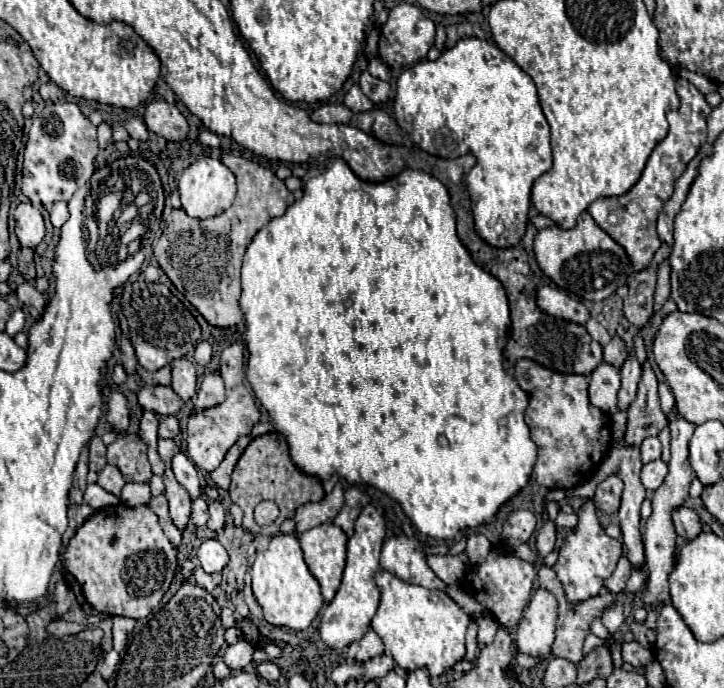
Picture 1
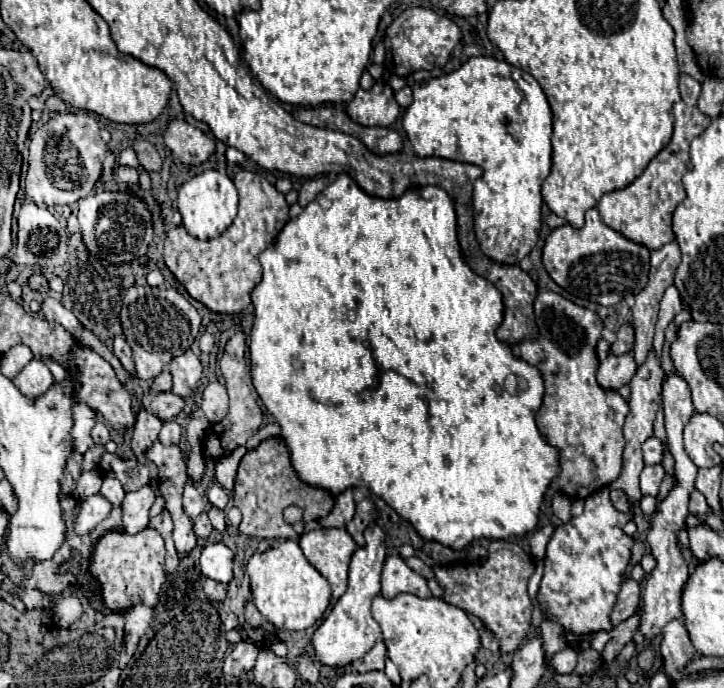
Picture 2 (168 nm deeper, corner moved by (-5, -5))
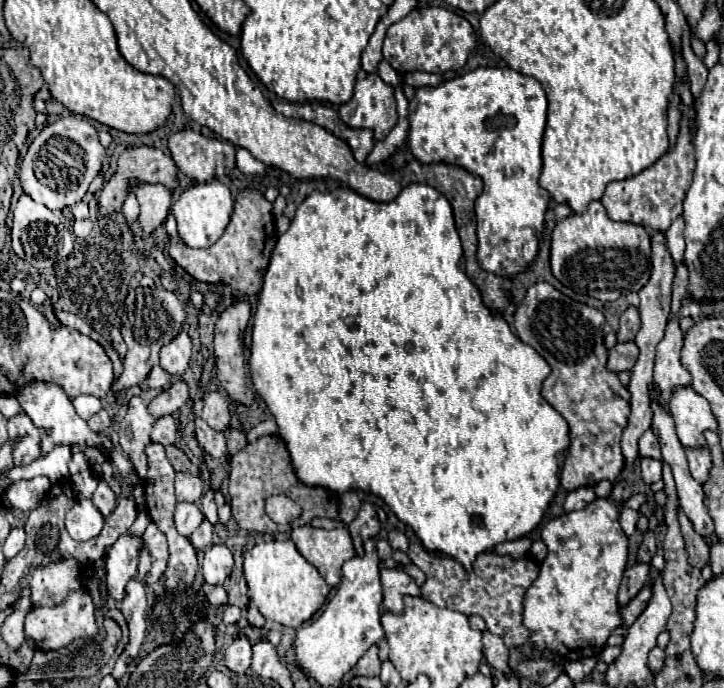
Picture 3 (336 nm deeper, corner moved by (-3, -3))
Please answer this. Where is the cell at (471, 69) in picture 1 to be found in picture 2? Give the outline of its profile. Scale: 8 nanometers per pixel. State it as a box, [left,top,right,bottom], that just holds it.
[403,57,553,265]

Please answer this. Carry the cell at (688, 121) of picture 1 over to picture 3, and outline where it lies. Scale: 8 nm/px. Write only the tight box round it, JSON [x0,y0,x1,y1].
[601,103,695,233]

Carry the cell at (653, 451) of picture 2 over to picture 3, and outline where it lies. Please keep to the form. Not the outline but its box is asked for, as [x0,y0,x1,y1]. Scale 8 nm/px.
[639,431,661,459]

